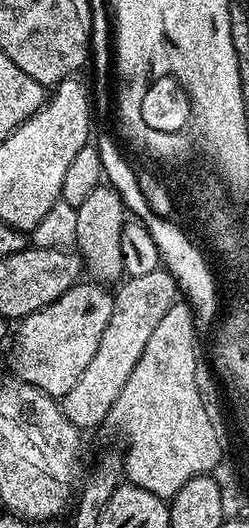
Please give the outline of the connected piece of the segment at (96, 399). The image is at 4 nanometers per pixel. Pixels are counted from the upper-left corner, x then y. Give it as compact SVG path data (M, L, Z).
M163 269L142 273L142 277L125 278L116 289L110 321L102 333L102 341L98 341L98 353L86 365L78 385L59 400L68 420L84 433L107 420L118 393L122 393L122 385L126 385L126 377L134 373L134 365L138 365L138 357L142 357L146 341L150 341L150 333L154 333L158 321L166 317L178 299L176 283L170 272Z

